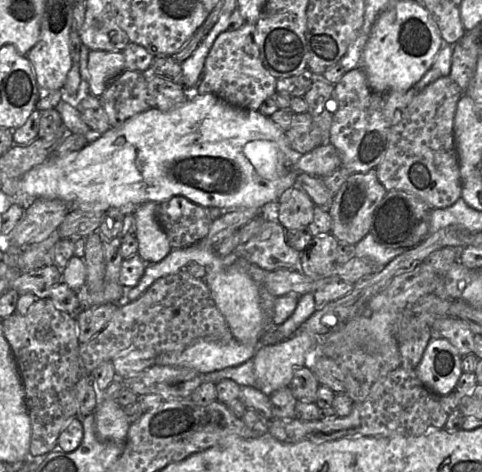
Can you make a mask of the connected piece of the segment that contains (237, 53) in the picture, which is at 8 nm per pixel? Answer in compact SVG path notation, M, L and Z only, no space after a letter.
M245 23L235 31L219 34L206 57L194 94L211 93L231 105L249 110L259 110L267 97L274 96L277 79L262 64L255 33L256 24Z

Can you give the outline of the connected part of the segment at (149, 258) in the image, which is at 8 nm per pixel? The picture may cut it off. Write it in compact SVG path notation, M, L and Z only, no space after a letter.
M145 202L133 212L136 221L135 237L138 241L137 255L146 263L163 260L172 248L169 239L155 215L156 203Z

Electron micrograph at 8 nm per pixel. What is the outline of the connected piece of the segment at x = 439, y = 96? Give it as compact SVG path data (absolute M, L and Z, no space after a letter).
M450 76L440 77L419 91L388 133L385 155L376 167L387 191L402 190L415 195L431 208L453 205L462 194L454 117L463 90Z

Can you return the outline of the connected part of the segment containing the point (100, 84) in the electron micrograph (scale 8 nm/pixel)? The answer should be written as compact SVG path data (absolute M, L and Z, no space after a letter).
M90 50L88 54L87 88L95 97L101 96L107 84L126 69L122 52Z

